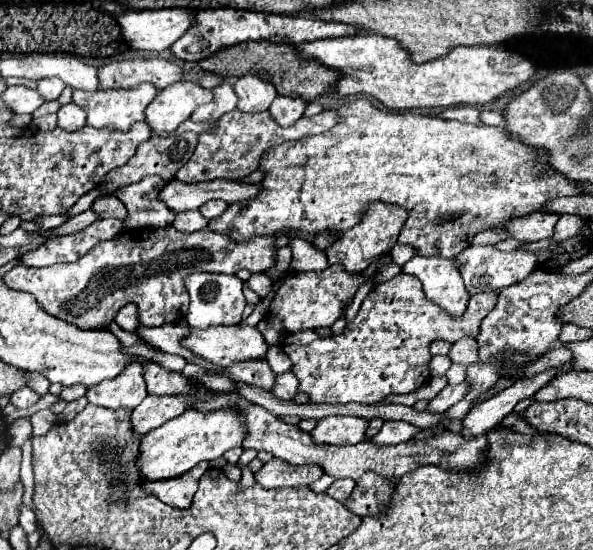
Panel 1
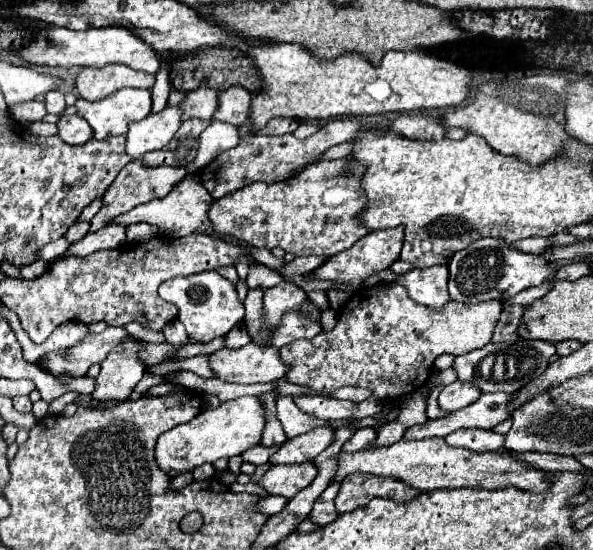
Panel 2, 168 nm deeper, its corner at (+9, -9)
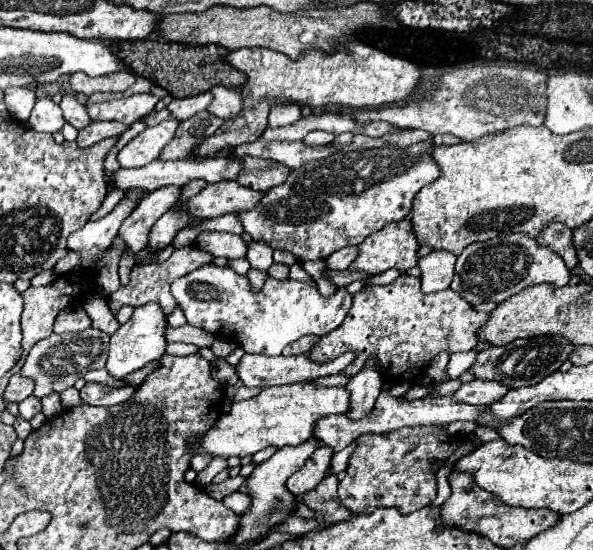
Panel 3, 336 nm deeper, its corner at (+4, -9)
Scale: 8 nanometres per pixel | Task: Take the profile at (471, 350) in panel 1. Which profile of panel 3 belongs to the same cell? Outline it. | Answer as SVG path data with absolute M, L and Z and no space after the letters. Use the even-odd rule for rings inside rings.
M544 335L544 337L532 337L532 339L516 339L508 345L502 347L488 347L486 351L478 353L474 365L470 371L474 377L486 379L486 381L500 381L502 385L516 389L524 385L538 383L544 379L544 375L550 375L552 371L558 371L562 361L568 359L568 353L572 351L574 345L570 345L564 337L560 335Z

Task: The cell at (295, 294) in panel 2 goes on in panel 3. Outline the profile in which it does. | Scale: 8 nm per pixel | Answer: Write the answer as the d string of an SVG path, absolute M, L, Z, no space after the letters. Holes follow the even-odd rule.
M214 263L172 281L170 293L192 327L200 327L220 339L232 339L240 343L246 353L262 355L280 355L288 343L304 335L322 337L340 327L350 311L350 295L344 287L332 297L322 297L316 285L268 277L262 291L252 293L248 277L238 275L230 267L216 267Z

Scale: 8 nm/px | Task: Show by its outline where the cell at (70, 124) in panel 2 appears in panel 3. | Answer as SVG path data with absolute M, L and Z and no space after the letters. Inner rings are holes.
M92 121L88 127L80 129L78 131L78 139L76 143L80 147L90 147L106 137L118 137L126 131L128 127L124 127L122 123L110 123L110 121L104 121L104 123L98 123L98 121Z

